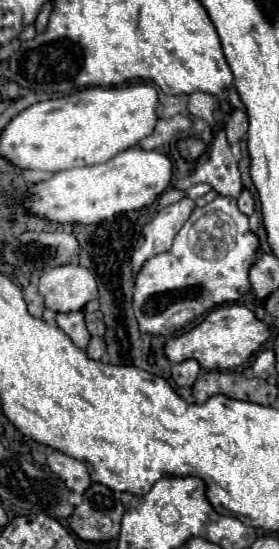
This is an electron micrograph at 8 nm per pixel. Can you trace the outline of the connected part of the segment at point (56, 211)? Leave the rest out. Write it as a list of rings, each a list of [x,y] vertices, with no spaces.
[[[130,147],[106,163],[66,169],[54,173],[48,181],[36,183],[26,207],[50,221],[74,221],[74,223],[100,223],[118,213],[150,207],[172,181],[172,161],[160,151],[146,151],[142,147]]]

